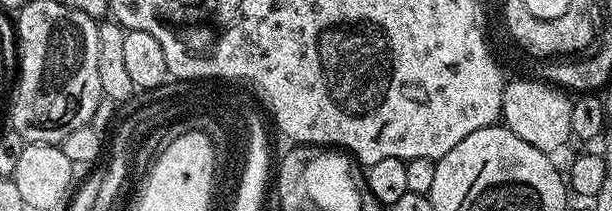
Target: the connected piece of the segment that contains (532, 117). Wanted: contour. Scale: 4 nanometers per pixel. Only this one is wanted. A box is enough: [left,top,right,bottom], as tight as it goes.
[501,79,573,154]

